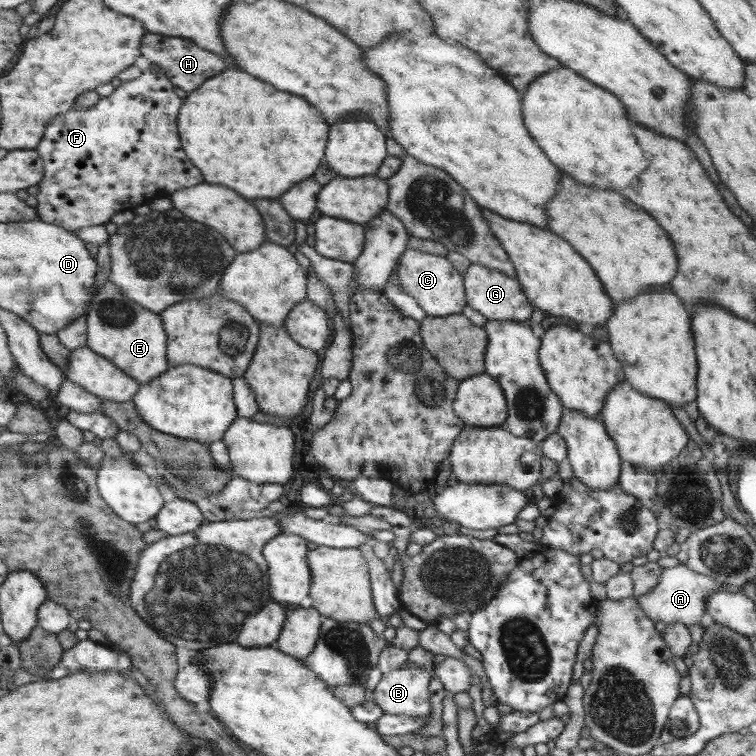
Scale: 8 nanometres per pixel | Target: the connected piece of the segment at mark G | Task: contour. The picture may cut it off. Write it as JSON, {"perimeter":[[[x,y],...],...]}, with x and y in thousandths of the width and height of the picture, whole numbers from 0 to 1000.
{"perimeter":[[[624,348],[615,362],[616,394],[622,398],[622,407],[632,410],[635,415],[644,422],[675,423],[698,423],[704,415],[704,405],[698,402],[696,392],[690,389],[690,380],[680,366],[665,362],[663,358],[651,357],[643,352]]]}

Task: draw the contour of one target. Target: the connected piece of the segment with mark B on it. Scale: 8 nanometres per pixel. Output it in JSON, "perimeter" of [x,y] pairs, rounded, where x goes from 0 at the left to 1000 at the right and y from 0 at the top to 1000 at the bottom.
{"perimeter":[[[537,876],[526,886],[507,892],[496,909],[493,925],[513,944],[569,947],[566,894],[565,884]]]}

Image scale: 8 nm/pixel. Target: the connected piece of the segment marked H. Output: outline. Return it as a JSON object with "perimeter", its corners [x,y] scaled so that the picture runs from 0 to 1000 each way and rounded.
{"perimeter":[[[196,42],[188,58],[188,71],[206,86],[217,90],[220,101],[228,104],[231,114],[249,124],[262,119],[275,103],[299,93],[299,82],[294,74],[267,63],[257,52],[231,49],[230,46]]]}

